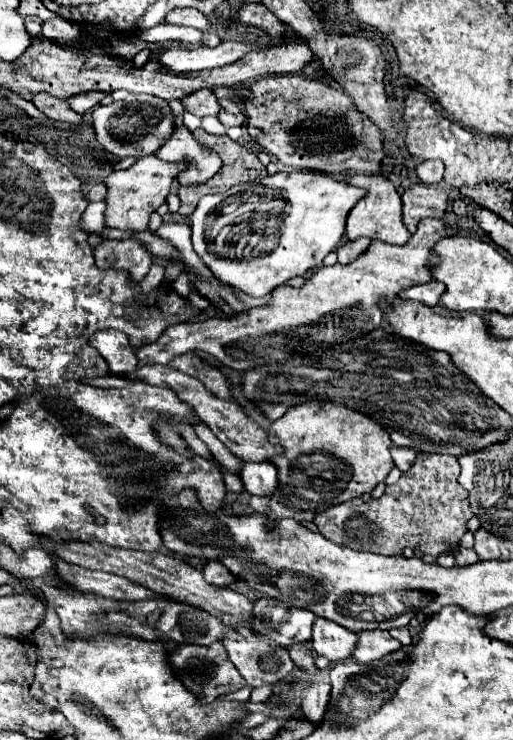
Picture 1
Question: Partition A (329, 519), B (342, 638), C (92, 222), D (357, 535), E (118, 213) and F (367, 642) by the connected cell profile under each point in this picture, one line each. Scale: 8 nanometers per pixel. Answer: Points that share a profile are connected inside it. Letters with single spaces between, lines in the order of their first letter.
A D
B
C
E
F

